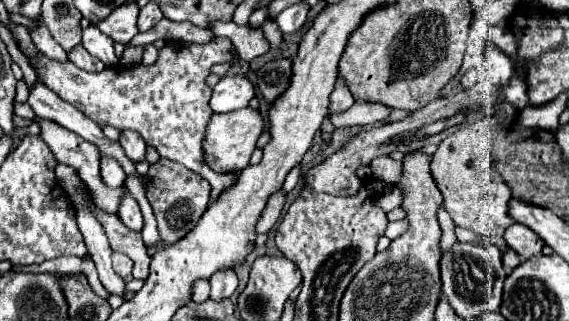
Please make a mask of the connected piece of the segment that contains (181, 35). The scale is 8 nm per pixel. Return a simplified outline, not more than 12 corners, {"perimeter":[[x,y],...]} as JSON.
{"perimeter":[[163,18],[149,32],[139,32],[127,46],[163,40],[209,42],[213,34],[189,22]]}

